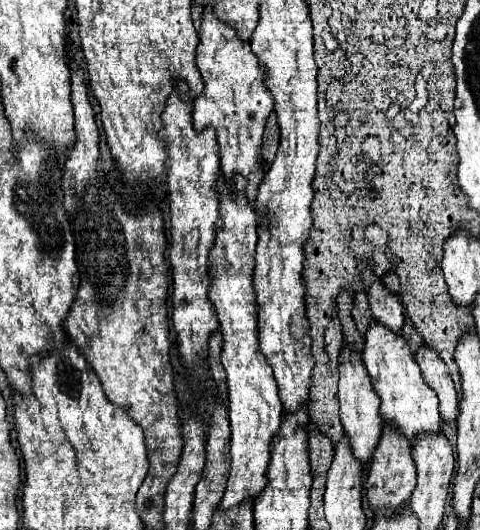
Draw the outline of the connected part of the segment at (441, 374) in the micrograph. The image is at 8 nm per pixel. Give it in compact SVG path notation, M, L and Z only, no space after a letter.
M425 343L417 349L415 357L417 357L417 363L421 367L425 383L439 397L439 409L441 409L443 421L447 421L449 425L455 425L457 393L455 393L455 387L453 387L453 381L451 381L447 365L439 357L439 353L435 349L431 349L429 345L425 345Z

